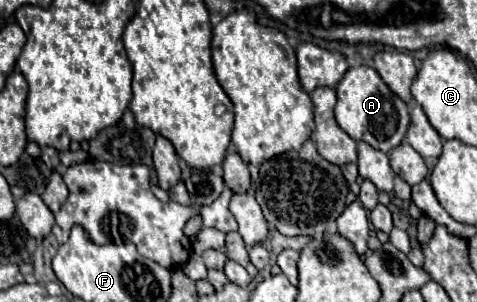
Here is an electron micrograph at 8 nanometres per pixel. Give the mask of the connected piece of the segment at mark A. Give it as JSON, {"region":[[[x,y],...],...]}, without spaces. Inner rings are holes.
{"region":[[[360,65],[360,67],[348,69],[336,87],[336,95],[338,95],[338,103],[334,107],[336,123],[352,139],[364,141],[374,149],[388,153],[394,147],[398,147],[406,137],[406,131],[410,125],[408,107],[398,95],[394,95],[388,89],[388,85],[380,79],[380,75],[372,67]]]}

